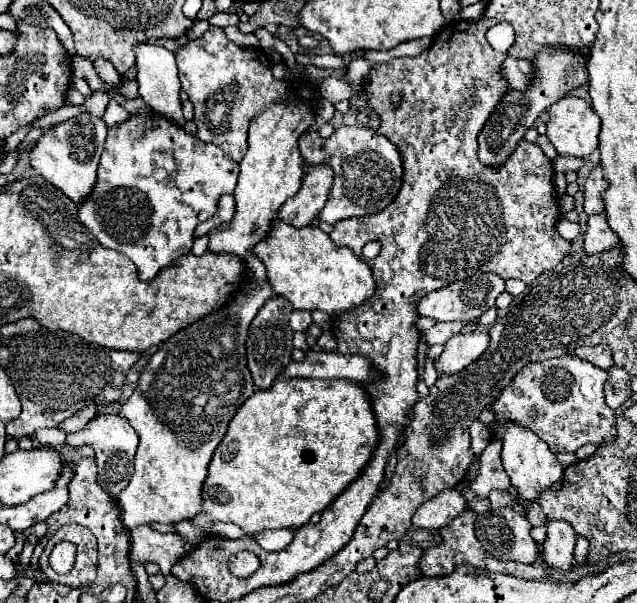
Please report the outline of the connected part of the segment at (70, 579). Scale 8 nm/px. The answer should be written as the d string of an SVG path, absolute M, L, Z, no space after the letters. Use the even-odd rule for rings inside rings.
M69 524L69 526L59 528L55 536L47 542L43 554L39 556L39 568L47 570L47 576L51 582L61 582L67 586L89 586L97 570L97 542L93 534L85 526L79 526L79 524ZM59 540L69 540L77 548L75 566L71 568L69 574L63 574L63 576L57 574L49 564L49 554Z

